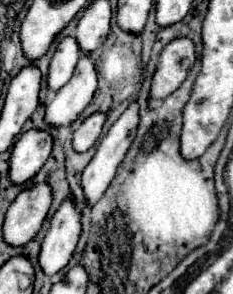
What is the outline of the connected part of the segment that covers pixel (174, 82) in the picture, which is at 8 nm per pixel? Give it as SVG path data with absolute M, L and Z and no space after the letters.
M177 38L171 44L167 44L159 56L159 64L151 80L149 98L163 100L169 94L173 94L187 78L187 72L191 70L193 62L195 62L195 48L191 40Z

